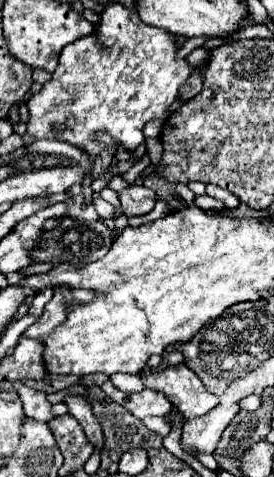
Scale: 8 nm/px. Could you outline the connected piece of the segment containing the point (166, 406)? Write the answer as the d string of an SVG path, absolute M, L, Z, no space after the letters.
M110 382L102 384L102 390L118 404L122 404L128 412L132 412L138 420L144 420L148 416L166 416L172 410L172 404L162 392L144 388L142 392L136 394L124 394L118 392Z

